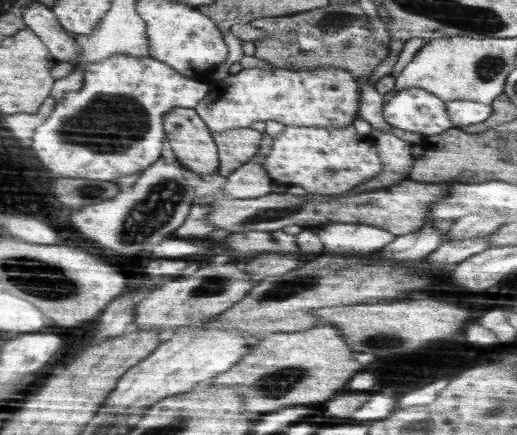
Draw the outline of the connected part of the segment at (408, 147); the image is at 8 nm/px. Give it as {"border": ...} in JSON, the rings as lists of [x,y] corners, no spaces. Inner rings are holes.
{"border":[[[371,128],[370,136],[377,144],[383,171],[370,181],[368,190],[389,187],[408,178],[415,161],[411,154],[415,144],[396,137],[392,132],[382,132],[376,128]]]}

